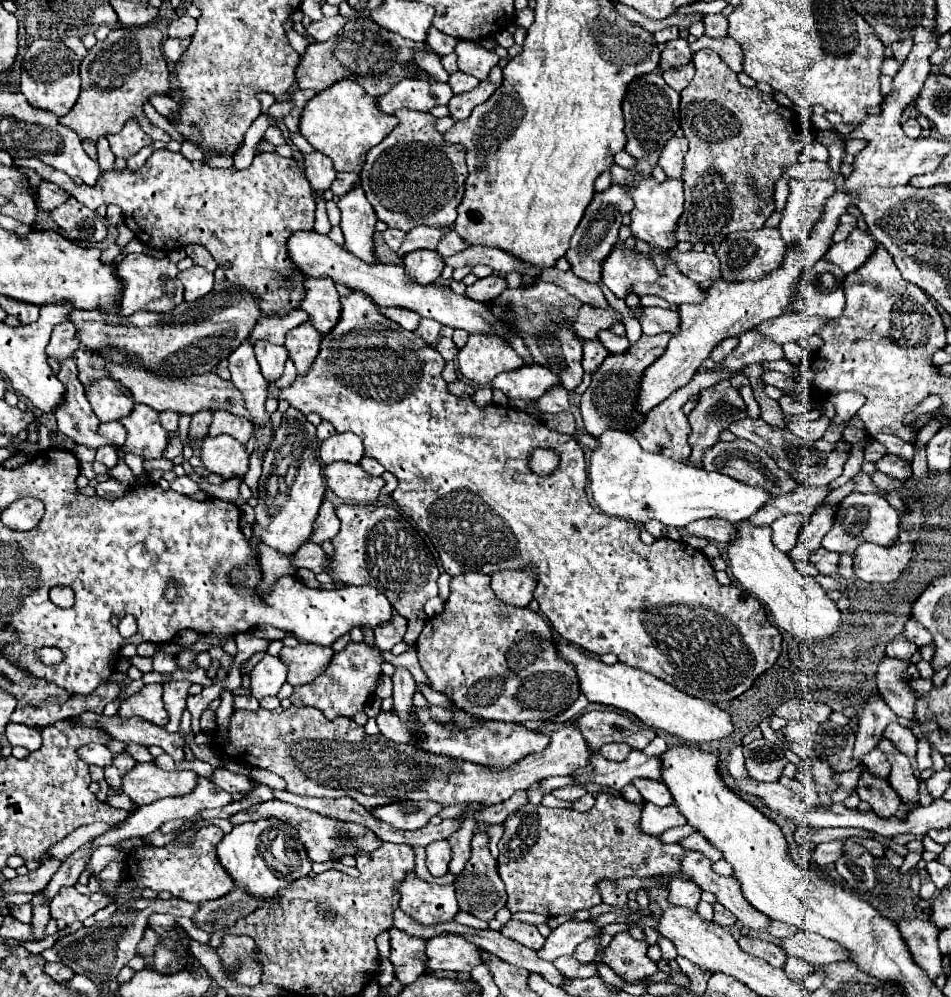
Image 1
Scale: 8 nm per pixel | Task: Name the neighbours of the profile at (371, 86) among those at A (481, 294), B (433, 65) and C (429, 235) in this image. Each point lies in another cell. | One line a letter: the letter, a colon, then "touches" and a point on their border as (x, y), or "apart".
A: apart
B: touches (418, 52)
C: apart

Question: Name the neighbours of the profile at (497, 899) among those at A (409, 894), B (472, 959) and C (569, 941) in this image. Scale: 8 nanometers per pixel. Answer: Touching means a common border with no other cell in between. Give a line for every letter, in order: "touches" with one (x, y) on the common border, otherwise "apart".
A: touches (456, 897)
B: apart
C: apart

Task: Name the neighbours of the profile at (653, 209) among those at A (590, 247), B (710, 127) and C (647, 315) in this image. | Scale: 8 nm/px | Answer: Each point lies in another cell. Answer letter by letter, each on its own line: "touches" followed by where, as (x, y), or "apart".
A: touches (631, 198)
B: touches (682, 212)
C: apart

